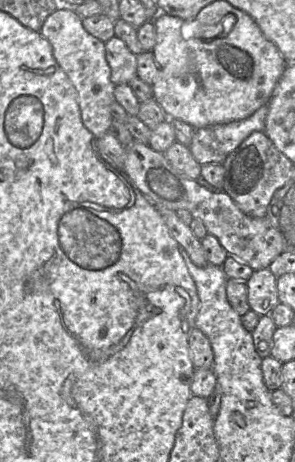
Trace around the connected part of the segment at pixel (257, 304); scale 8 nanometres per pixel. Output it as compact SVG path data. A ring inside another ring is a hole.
M269 268L255 270L246 284L250 309L260 316L270 315L279 304L275 275Z

